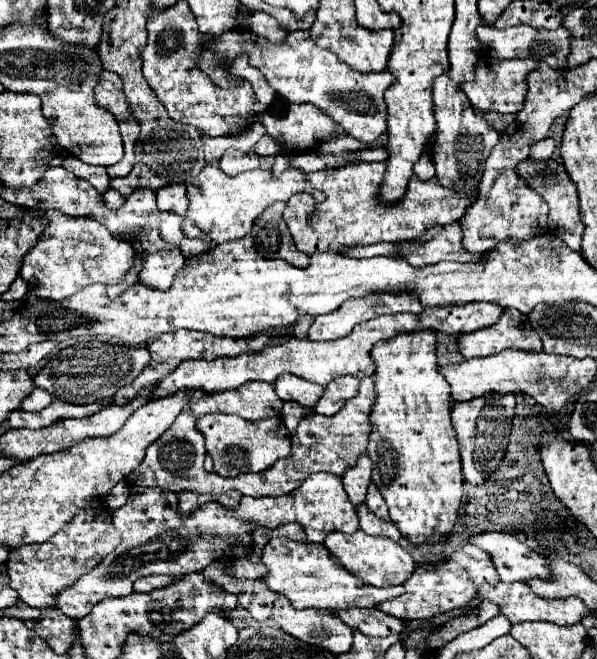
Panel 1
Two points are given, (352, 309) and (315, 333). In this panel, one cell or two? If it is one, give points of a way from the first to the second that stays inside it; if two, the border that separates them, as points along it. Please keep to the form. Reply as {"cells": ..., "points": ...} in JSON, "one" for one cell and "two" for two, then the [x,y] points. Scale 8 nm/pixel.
{"cells":"one","points":[[317,323]]}

